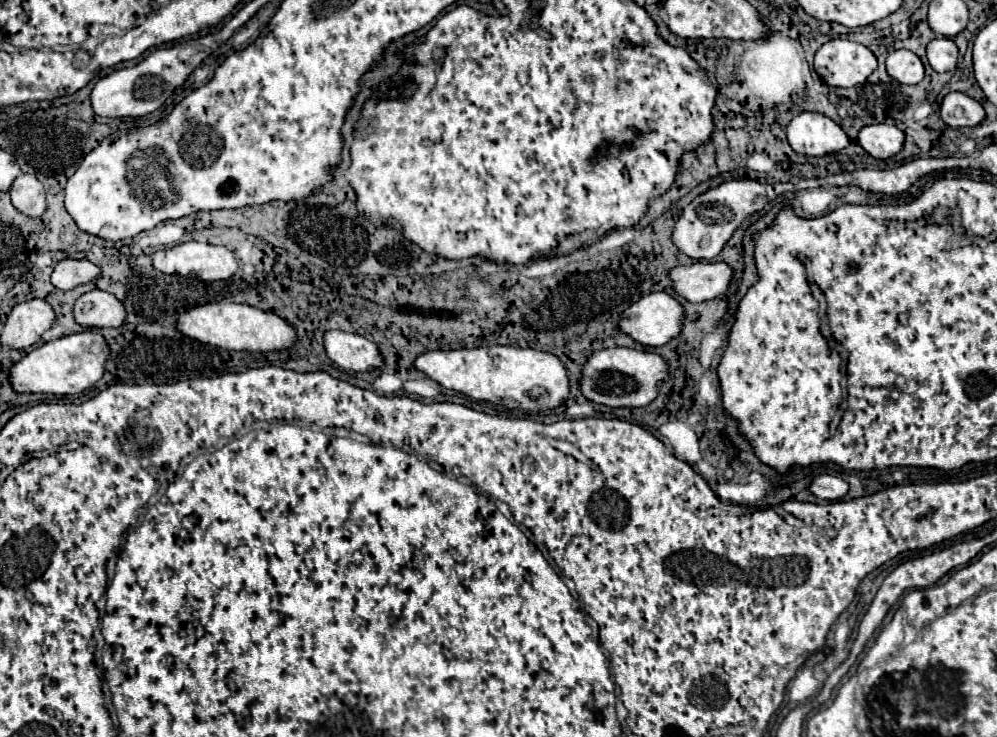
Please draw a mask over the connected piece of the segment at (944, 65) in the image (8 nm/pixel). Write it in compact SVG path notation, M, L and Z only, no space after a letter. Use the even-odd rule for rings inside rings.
M933 38L927 44L927 60L935 72L947 72L957 66L957 46L951 38Z

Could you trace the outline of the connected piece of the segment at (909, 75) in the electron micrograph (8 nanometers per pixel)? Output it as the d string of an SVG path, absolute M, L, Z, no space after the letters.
M893 50L887 56L887 72L901 84L919 84L925 76L921 58L911 50Z

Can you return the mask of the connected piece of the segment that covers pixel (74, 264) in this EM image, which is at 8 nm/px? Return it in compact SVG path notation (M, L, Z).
M67 258L55 266L55 272L51 274L51 282L53 282L53 286L57 286L61 290L69 290L69 288L75 288L77 284L89 282L97 276L99 276L99 268L95 264L91 264L89 260Z

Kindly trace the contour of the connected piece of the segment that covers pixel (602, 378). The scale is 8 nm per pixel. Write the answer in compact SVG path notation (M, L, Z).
M633 348L595 350L583 364L579 390L589 402L609 408L647 406L657 398L657 388L667 378L667 368L669 364L655 352L643 352Z

